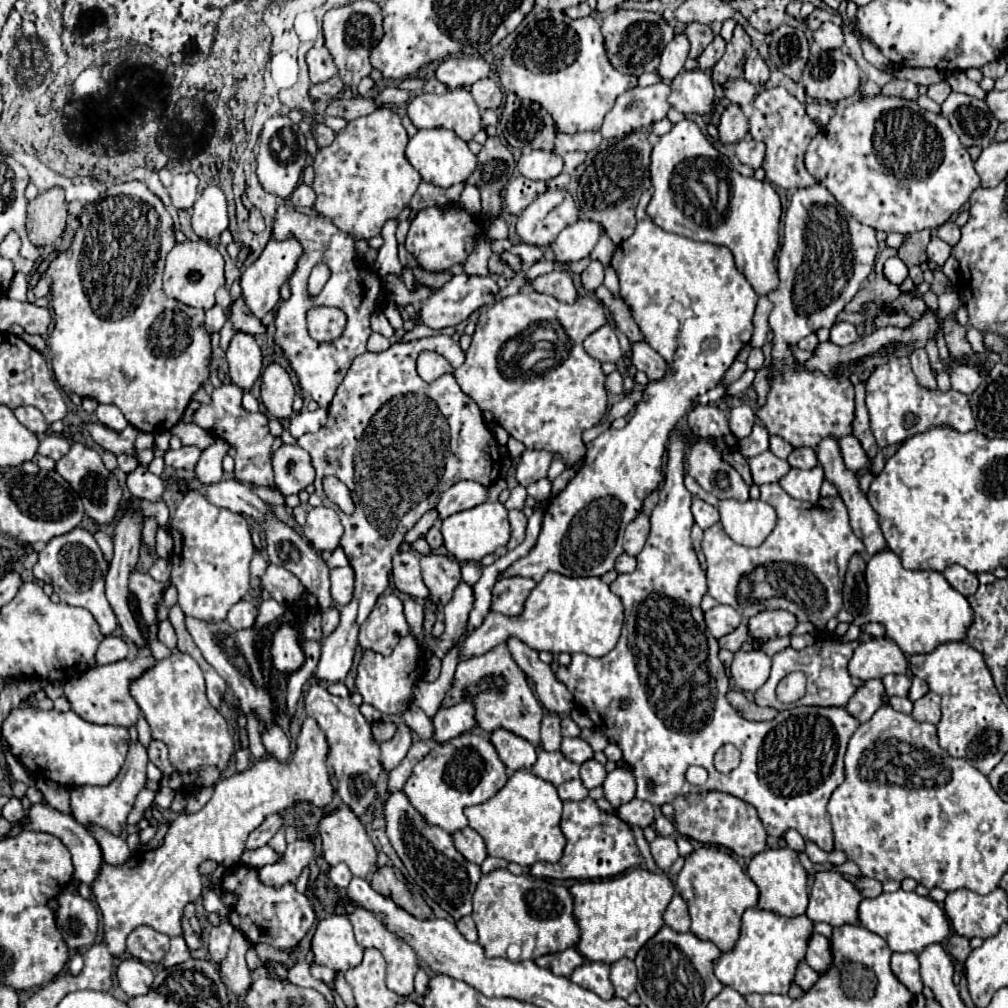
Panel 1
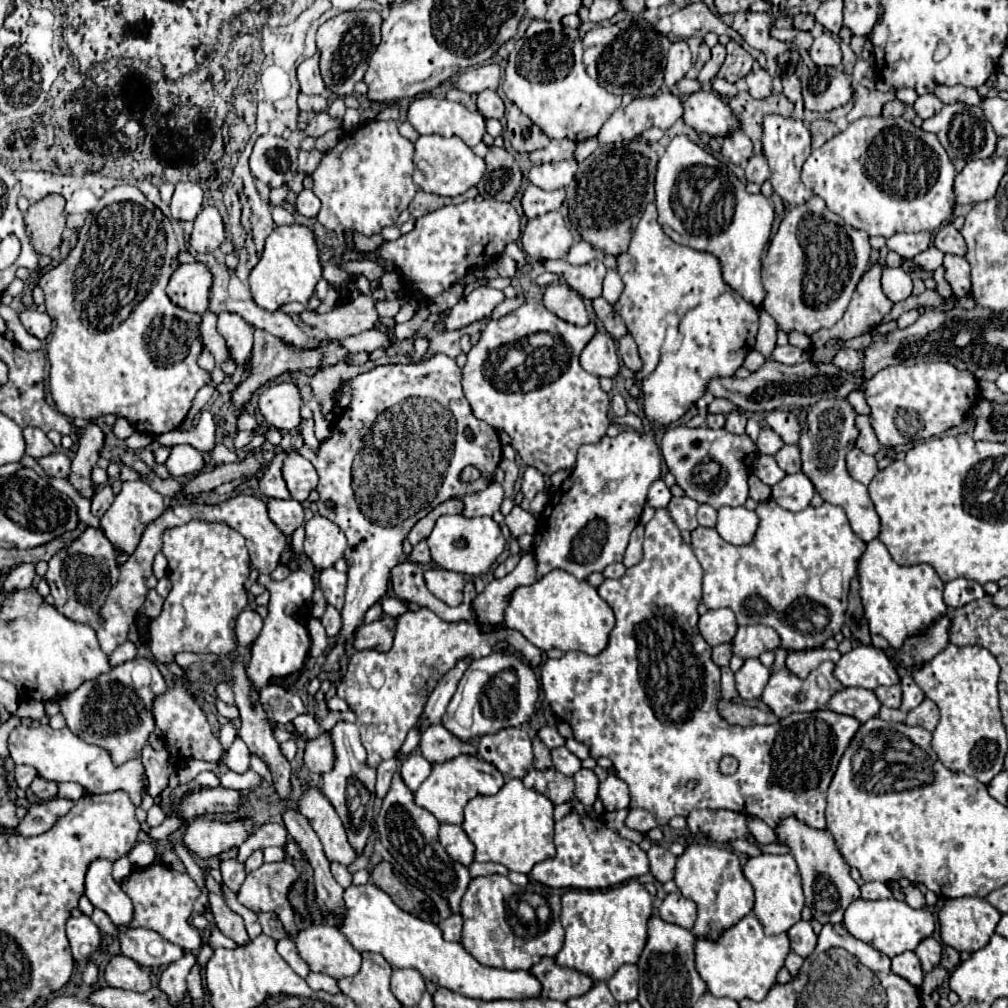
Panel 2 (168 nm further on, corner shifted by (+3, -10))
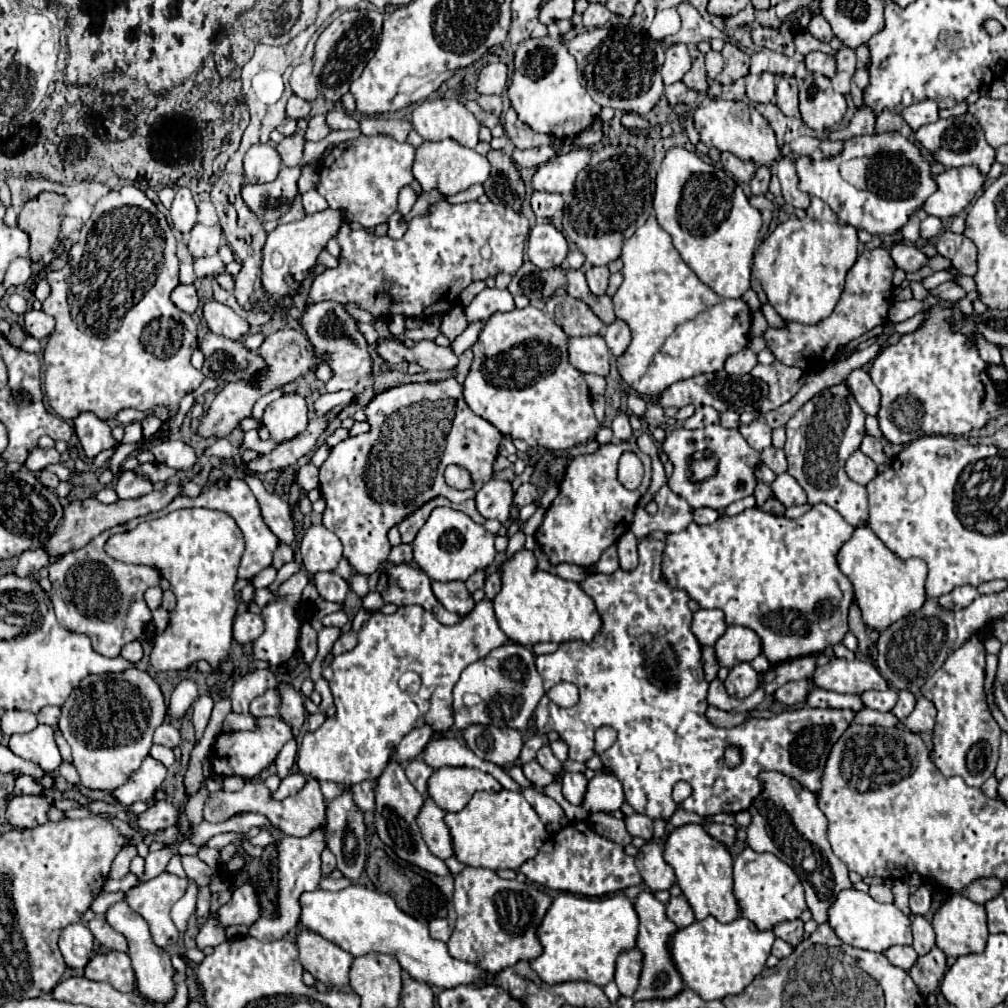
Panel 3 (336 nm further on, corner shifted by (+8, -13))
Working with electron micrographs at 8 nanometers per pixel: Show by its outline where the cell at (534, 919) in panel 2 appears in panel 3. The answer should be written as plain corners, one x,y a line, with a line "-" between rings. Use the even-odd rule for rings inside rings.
466,867
454,877
456,927
448,941
448,951
454,959
480,965
490,973
504,971
520,959
532,961
542,955
538,927
550,905
552,899
534,881
508,881
490,869

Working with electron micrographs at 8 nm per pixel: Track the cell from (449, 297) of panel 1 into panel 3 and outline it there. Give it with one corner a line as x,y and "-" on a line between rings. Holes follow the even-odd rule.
494,287
494,289
484,289
482,293
478,293
472,299
472,303
464,309
464,313
468,323
472,323
472,321
488,319
496,311
512,311
512,309
514,309
512,295
508,291

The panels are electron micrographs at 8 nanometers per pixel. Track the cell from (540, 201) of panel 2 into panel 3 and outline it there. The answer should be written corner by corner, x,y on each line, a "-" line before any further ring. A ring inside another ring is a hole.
534,191
530,197
532,211
538,219
550,219
556,211
564,207
564,201
556,193
546,193
546,191

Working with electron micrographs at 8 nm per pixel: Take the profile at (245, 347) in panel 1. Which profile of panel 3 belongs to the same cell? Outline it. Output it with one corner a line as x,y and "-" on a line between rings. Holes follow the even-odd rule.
210,301
202,309
204,309
204,319
206,319
208,329
214,331
216,335
228,337
232,341
242,341
248,335
246,319
234,313
230,307

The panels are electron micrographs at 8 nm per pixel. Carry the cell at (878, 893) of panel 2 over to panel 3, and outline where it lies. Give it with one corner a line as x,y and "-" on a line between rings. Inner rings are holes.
870,885
868,893
870,893
872,899
876,899
876,901
880,901
880,903
890,903
890,901
894,899
894,897
892,897
892,891
890,891
886,885

